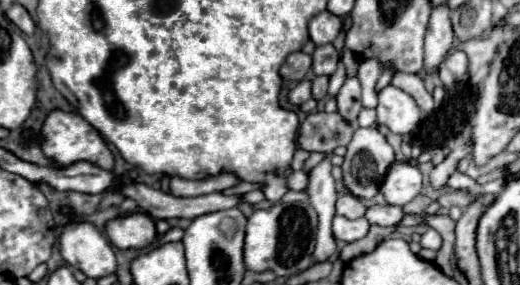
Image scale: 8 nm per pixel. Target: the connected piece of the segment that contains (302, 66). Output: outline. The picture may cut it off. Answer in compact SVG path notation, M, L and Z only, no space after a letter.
M293 52L293 54L287 58L287 62L283 64L281 76L283 76L285 80L295 80L295 82L299 82L299 80L305 78L305 74L307 74L309 68L311 68L311 56L305 54L305 52Z

